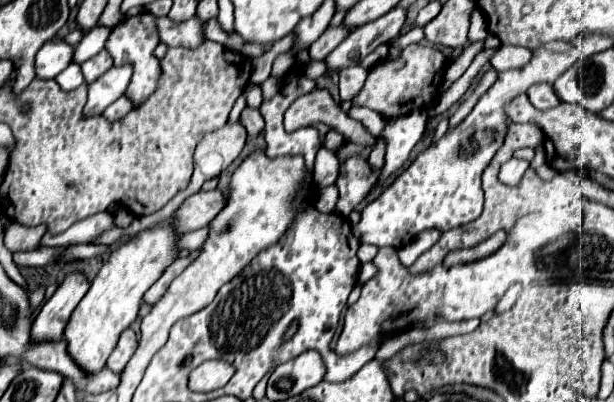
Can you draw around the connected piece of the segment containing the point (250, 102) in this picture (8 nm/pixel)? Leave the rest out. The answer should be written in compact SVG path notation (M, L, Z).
M251 83L251 85L249 85L249 89L247 89L247 107L257 109L261 101L263 101L263 97L261 97L261 87Z

